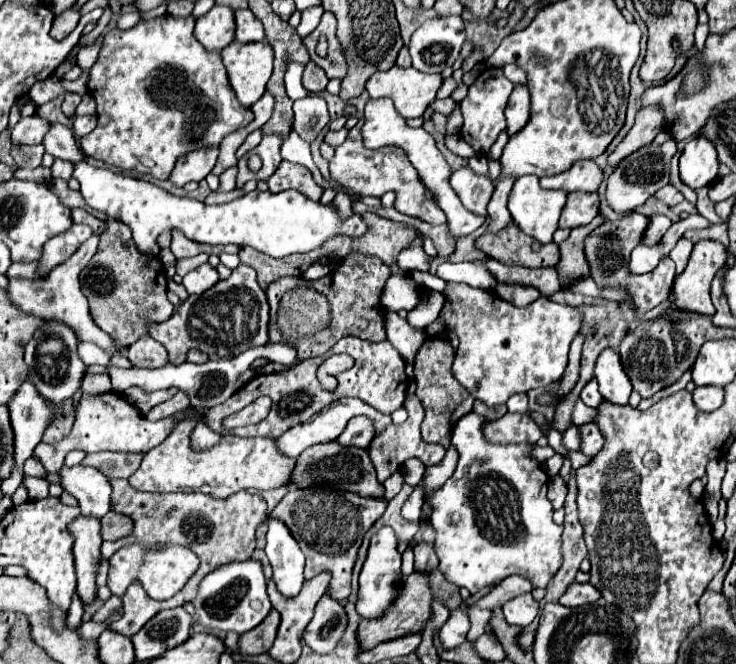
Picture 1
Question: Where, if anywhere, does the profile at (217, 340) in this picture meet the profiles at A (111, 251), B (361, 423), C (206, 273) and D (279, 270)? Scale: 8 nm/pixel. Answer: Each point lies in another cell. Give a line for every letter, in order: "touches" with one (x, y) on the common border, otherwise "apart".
A: touches (160, 322)
B: apart
C: touches (206, 290)
D: touches (255, 274)

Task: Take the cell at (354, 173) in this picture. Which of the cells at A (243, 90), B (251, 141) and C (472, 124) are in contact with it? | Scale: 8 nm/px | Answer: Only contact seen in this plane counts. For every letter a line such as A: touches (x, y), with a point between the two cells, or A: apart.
A: apart
B: apart
C: apart

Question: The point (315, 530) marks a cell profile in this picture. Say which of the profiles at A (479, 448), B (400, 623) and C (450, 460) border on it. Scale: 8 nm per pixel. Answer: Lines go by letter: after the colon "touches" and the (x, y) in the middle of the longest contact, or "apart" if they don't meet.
A: apart
B: apart
C: apart

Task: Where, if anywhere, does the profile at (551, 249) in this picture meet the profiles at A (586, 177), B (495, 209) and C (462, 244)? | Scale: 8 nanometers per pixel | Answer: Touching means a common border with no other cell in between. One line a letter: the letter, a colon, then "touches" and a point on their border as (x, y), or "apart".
A: apart
B: touches (500, 232)
C: touches (480, 248)

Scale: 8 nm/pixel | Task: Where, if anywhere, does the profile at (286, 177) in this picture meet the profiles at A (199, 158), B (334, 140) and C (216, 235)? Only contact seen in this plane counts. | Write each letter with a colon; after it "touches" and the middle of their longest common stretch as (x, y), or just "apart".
A: apart
B: apart
C: touches (293, 189)

